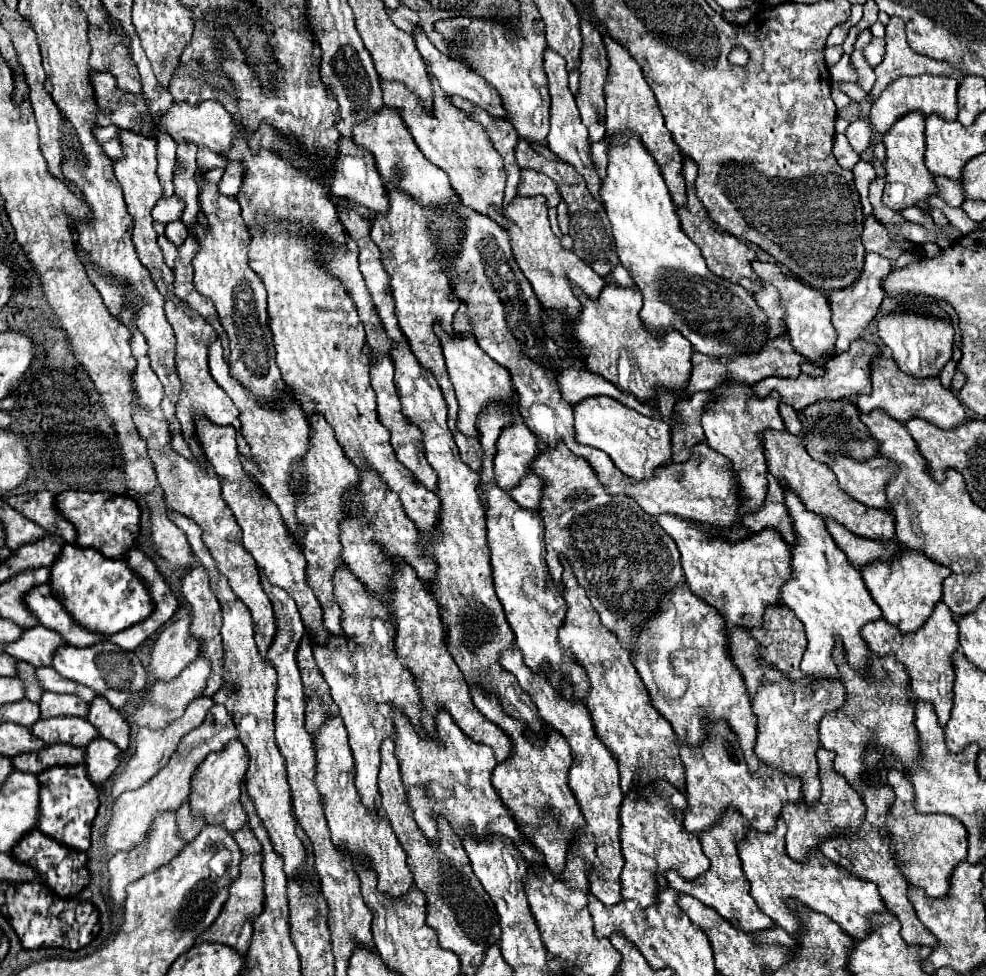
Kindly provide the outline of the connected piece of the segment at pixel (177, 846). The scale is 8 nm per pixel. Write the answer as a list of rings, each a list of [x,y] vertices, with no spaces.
[[[174,812],[172,814],[158,814],[156,822],[152,824],[152,834],[148,834],[148,842],[144,842],[144,846],[136,846],[136,850],[128,850],[128,852],[120,852],[116,854],[116,858],[112,858],[108,862],[108,874],[110,874],[110,898],[114,902],[116,908],[124,906],[126,900],[126,886],[138,878],[142,878],[144,874],[150,874],[154,870],[158,870],[160,866],[168,864],[182,848],[184,848],[184,840],[178,836],[176,830],[176,820],[174,820]]]

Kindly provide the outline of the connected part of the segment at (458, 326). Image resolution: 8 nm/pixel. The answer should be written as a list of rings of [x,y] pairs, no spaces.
[[[461,303],[453,319],[453,328],[455,333],[472,332],[472,325],[468,322],[467,308]]]

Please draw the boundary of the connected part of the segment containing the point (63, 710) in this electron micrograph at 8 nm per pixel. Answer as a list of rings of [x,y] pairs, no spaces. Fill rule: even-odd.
[[[44,692],[40,698],[40,716],[52,718],[52,716],[80,716],[86,718],[88,704],[72,694],[54,694]]]

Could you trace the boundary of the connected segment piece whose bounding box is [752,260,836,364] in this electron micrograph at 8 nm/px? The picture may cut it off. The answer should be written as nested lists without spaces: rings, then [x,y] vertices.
[[[752,262],[752,270],[754,274],[764,280],[770,282],[778,288],[780,298],[782,298],[782,306],[786,310],[786,324],[788,324],[788,336],[792,346],[804,354],[810,362],[818,364],[826,352],[832,352],[834,340],[836,340],[836,330],[830,322],[830,306],[828,300],[822,292],[812,290],[808,284],[800,282],[794,276],[788,276],[786,268],[778,268],[778,264],[770,264],[770,262]]]

